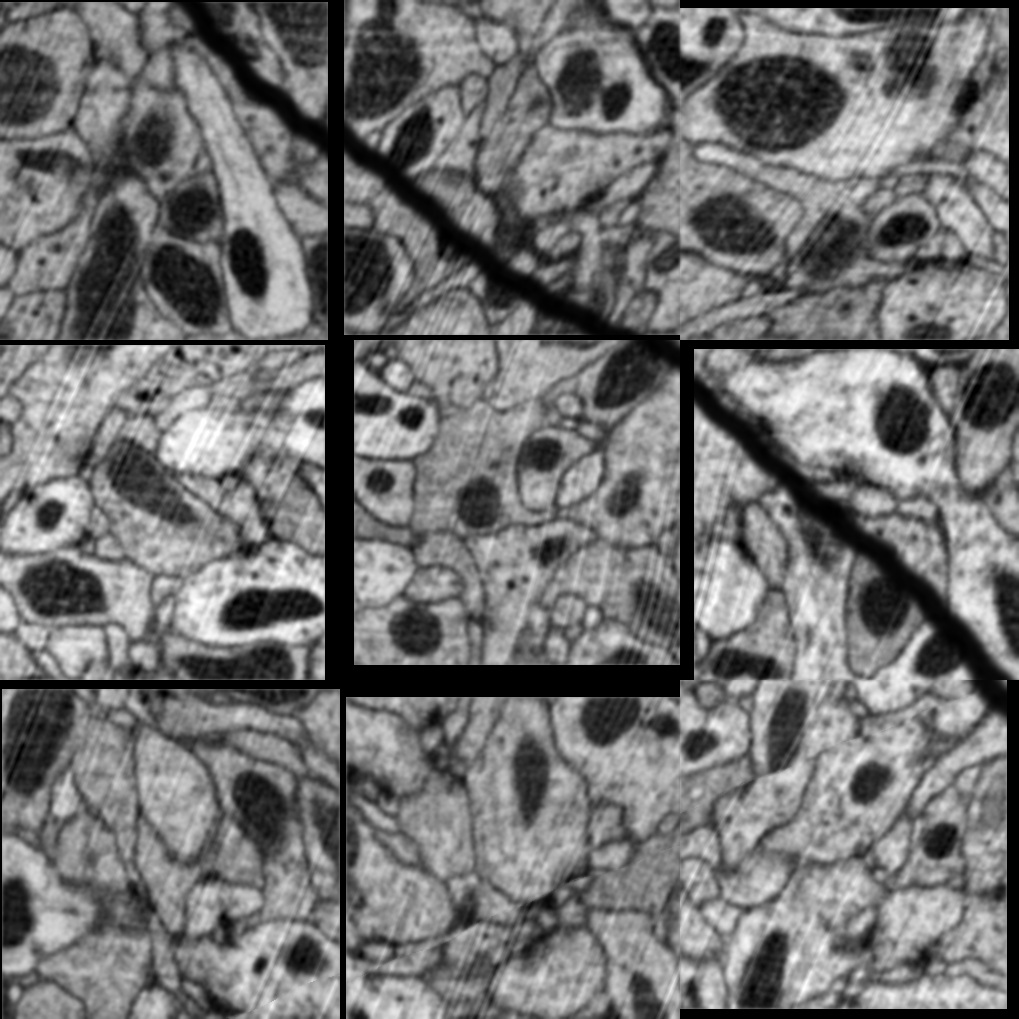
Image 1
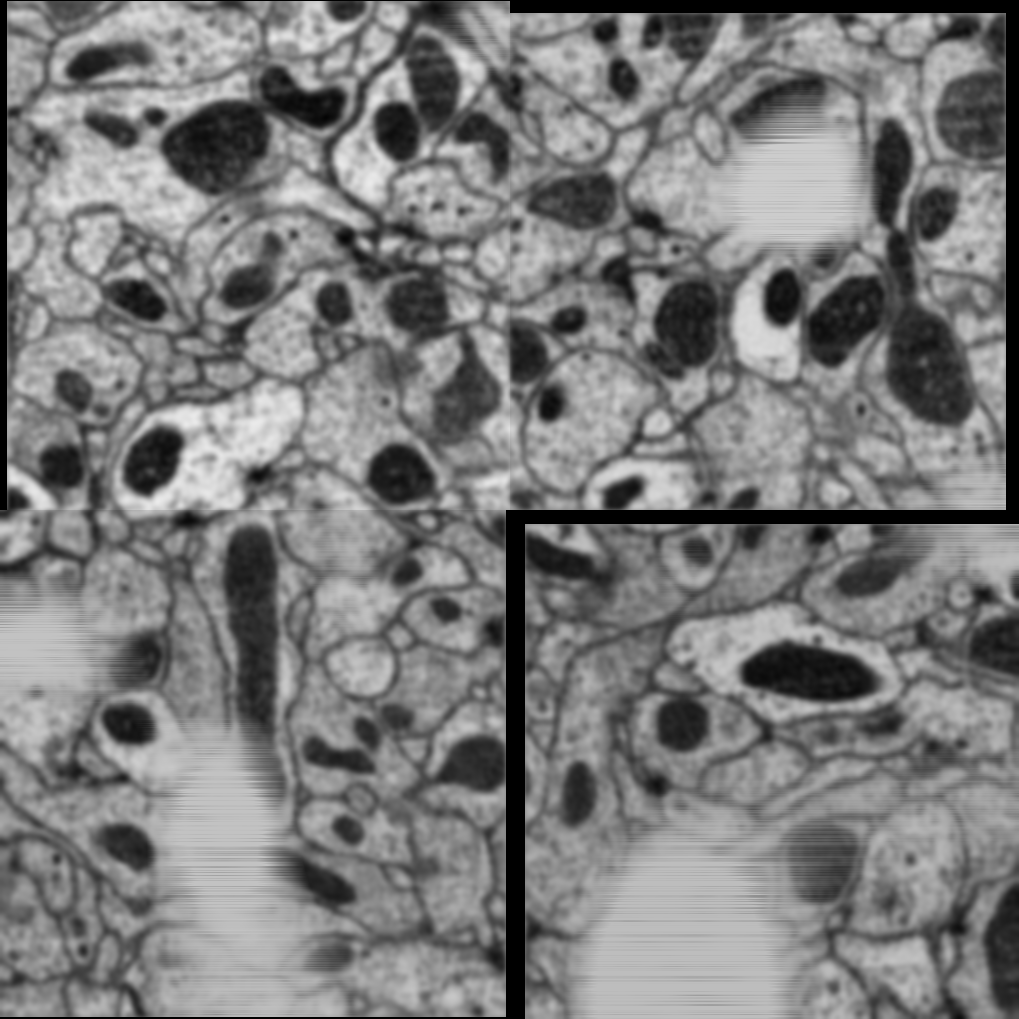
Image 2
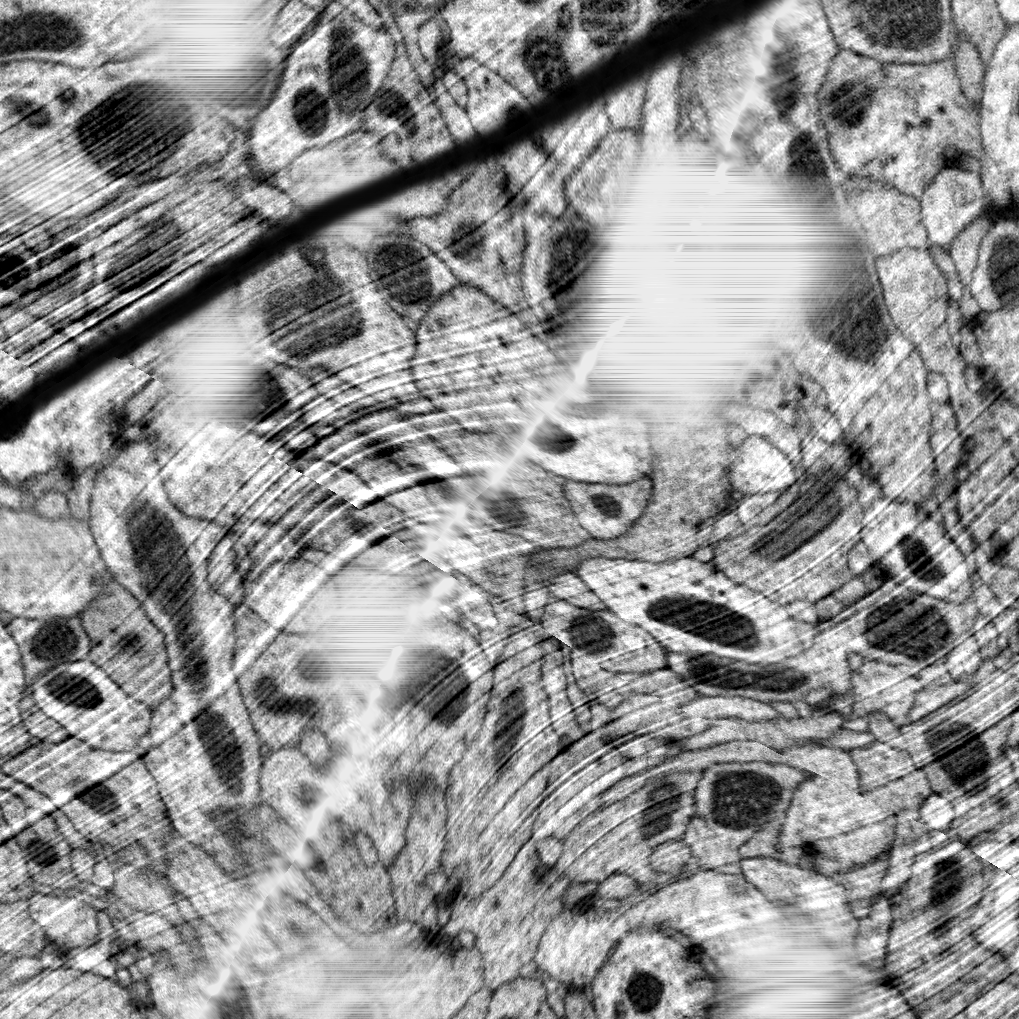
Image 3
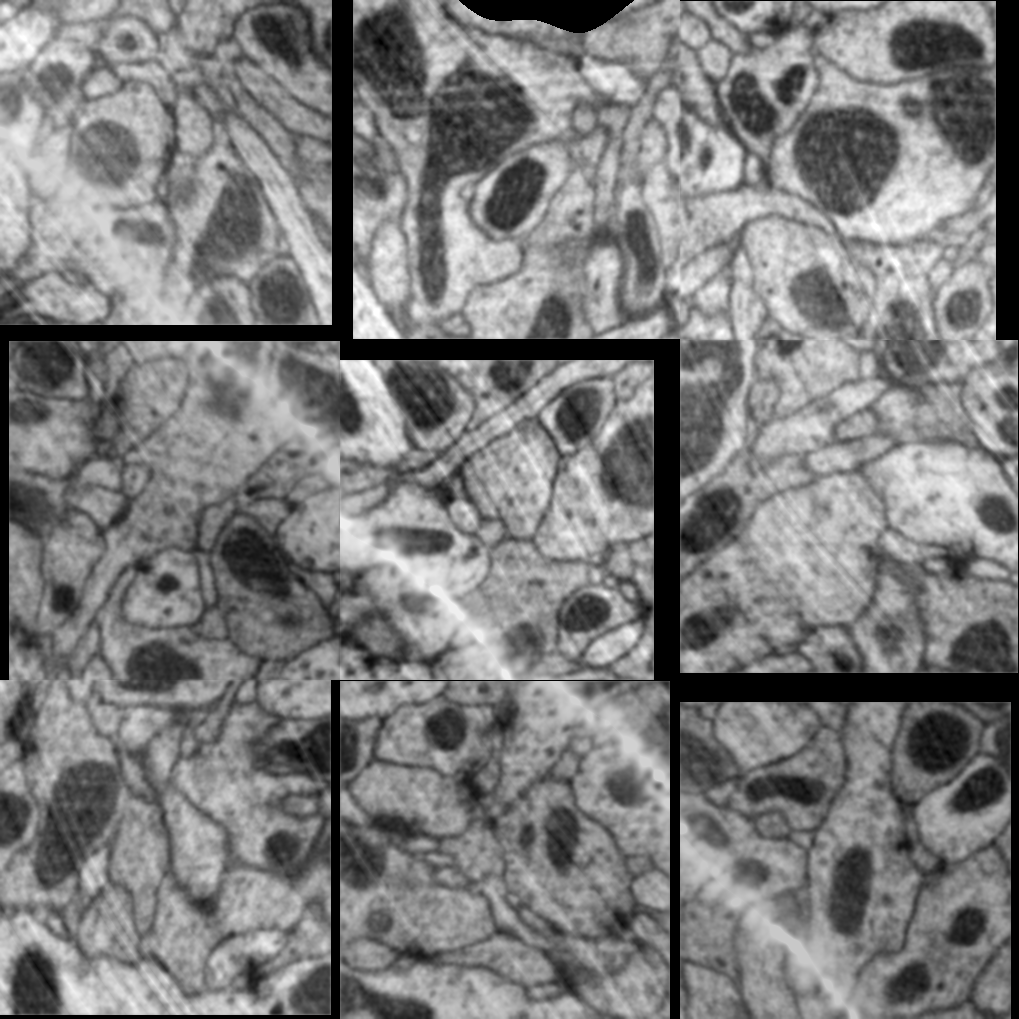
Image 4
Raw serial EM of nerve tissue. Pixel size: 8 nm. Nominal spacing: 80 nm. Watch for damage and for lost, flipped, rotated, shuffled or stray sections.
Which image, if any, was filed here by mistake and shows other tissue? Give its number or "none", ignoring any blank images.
none

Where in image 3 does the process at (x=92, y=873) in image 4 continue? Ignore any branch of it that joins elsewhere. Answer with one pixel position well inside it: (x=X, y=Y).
(x=937, y=814)

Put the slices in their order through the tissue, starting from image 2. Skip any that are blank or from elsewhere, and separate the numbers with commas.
2, 3, 1, 4

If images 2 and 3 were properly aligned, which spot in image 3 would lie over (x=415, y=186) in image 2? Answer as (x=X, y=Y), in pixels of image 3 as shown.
(x=326, y=165)

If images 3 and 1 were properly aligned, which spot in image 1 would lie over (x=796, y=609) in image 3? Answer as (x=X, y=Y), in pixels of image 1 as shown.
(x=168, y=582)

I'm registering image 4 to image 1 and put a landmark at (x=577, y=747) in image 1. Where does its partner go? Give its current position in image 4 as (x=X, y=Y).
(x=598, y=805)

